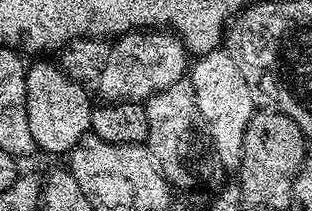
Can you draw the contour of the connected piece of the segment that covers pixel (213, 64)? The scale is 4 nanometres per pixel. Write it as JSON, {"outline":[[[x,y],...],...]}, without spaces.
{"outline":[[[220,48],[208,54],[200,54],[194,59],[189,70],[189,81],[193,84],[197,108],[201,108],[201,116],[217,152],[217,160],[221,160],[224,171],[238,171],[245,128],[257,113],[255,101],[249,92],[249,84],[245,84],[245,76],[241,76],[241,68],[233,64],[233,56],[229,56],[226,49]]]}

